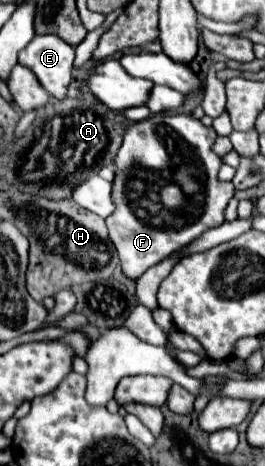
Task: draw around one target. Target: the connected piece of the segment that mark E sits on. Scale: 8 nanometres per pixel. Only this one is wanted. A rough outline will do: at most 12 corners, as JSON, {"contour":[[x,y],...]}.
{"contour":[[36,35],[18,55],[54,99],[72,81],[74,49]]}

